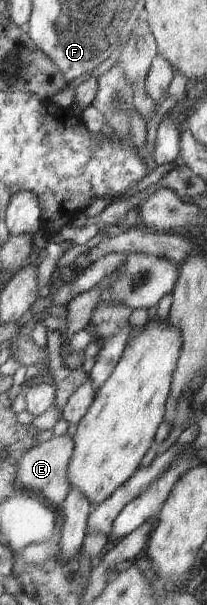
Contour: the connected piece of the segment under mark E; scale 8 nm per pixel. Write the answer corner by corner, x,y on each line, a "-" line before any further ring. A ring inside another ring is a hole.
68,434
54,436
48,441
40,442
34,445
22,455
18,462
18,471
16,472
16,485
20,489
30,489
42,495
43,499
48,499
49,503
62,507
63,501
68,495
71,485
68,481
67,464
74,453
74,441

